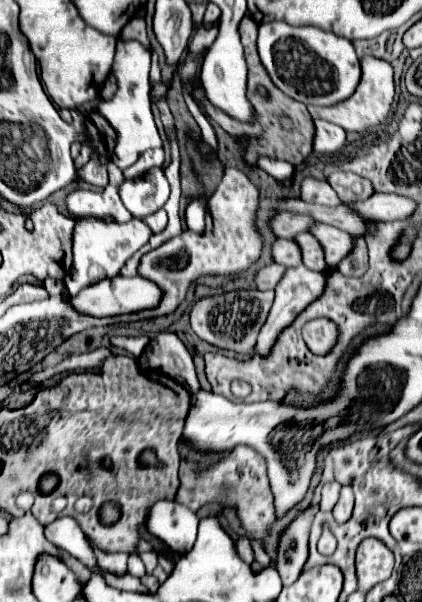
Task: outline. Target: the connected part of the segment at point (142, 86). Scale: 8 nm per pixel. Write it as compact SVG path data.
M117 42L117 54L113 62L113 74L117 76L119 90L111 100L97 100L95 112L99 112L115 130L115 150L111 154L111 162L117 164L121 170L129 168L137 162L137 158L149 150L159 148L161 136L157 130L157 124L151 114L151 98L149 98L149 66L151 66L151 54L139 46L139 42Z

